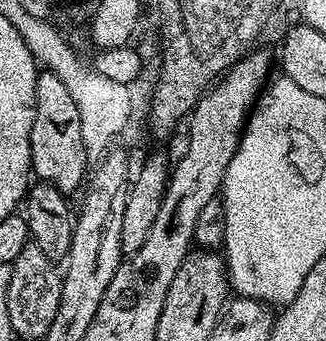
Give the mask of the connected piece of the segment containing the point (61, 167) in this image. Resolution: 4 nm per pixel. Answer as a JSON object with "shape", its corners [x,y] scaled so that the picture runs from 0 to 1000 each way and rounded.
{"shape":[[[132,205],[107,226],[107,355],[95,372],[95,499],[129,537],[156,540],[199,569],[258,548],[273,516],[273,449],[248,405],[248,334],[175,217]]]}

